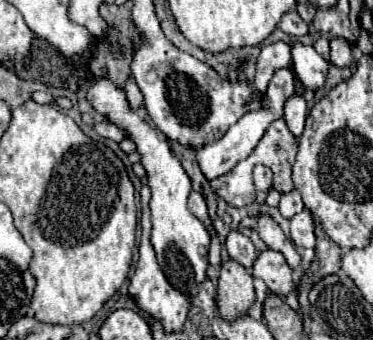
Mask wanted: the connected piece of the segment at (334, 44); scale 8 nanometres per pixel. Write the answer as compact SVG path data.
M339 38L331 40L331 62L339 68L351 64L351 44L347 40L339 40Z

